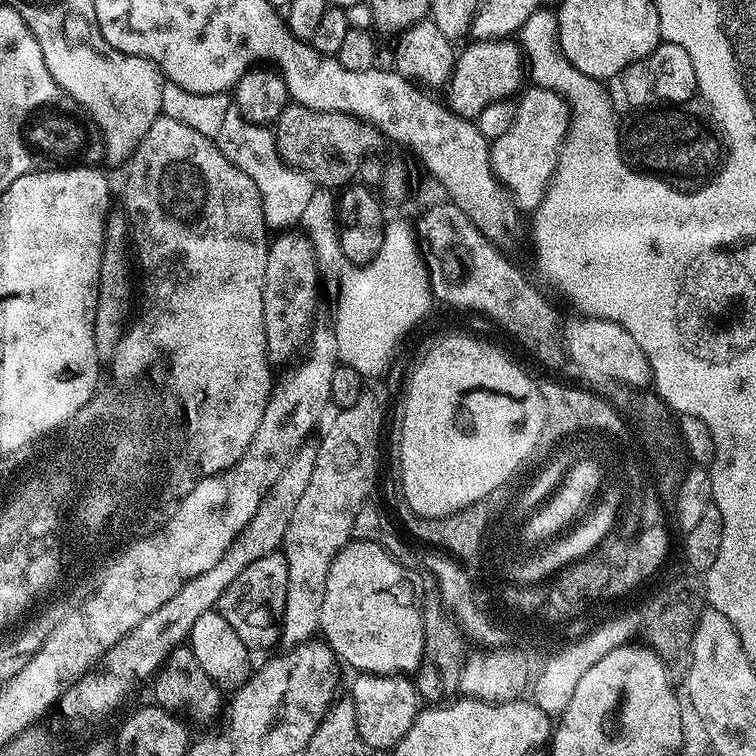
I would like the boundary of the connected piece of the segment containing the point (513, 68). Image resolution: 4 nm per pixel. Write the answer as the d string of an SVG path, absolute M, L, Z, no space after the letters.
M512 38L473 39L471 43L465 43L464 52L462 48L456 57L456 66L452 69L452 79L446 85L446 91L448 91L446 103L459 116L465 116L466 119L475 121L476 116L482 114L482 110L486 110L486 106L490 106L490 102L507 100L515 97L521 91L520 83L526 80L526 56L521 45Z

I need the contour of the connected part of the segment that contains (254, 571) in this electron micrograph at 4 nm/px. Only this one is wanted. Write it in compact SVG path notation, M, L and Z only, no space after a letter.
M277 550L258 558L258 562L250 562L230 586L224 591L230 594L226 610L218 610L230 626L234 626L234 634L242 638L242 642L250 650L270 650L270 642L281 643L280 623L286 610L286 586L288 585L288 563L283 551Z

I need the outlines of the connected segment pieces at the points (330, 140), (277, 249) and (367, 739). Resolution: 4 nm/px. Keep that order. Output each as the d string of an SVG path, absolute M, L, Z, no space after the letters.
M289 102L282 110L282 114L274 125L277 153L280 159L289 167L315 179L317 185L333 190L343 189L351 185L357 179L356 167L360 159L368 152L368 147L378 140L378 133L370 124L364 123L356 116L347 116L345 112L319 112L310 110L306 106L295 102Z
M288 234L277 235L280 237L269 243L264 279L264 333L268 358L272 362L288 360L300 347L300 351L305 347L314 327L316 283L320 280L316 273L316 245L304 234L284 235Z
M361 672L352 684L350 699L354 706L356 734L361 745L368 748L395 749L396 744L411 730L422 708L415 683L407 675L383 676Z

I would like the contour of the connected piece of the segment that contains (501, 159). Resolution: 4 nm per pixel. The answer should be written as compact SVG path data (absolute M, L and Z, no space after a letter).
M535 86L529 87L529 92L525 91L518 100L518 111L514 118L514 126L510 126L510 130L506 130L506 134L502 134L502 138L491 141L490 151L492 153L492 172L496 176L496 179L500 181L501 185L505 189L508 188L512 191L512 196L521 204L522 207L528 208L527 210L535 210L537 206L542 202L542 198L546 194L548 189L548 183L552 180L552 175L556 173L556 163L560 157L560 148L564 145L564 136L568 133L568 121L570 119L570 113L568 111L568 103L564 101L556 92L550 91L548 88L538 88Z

